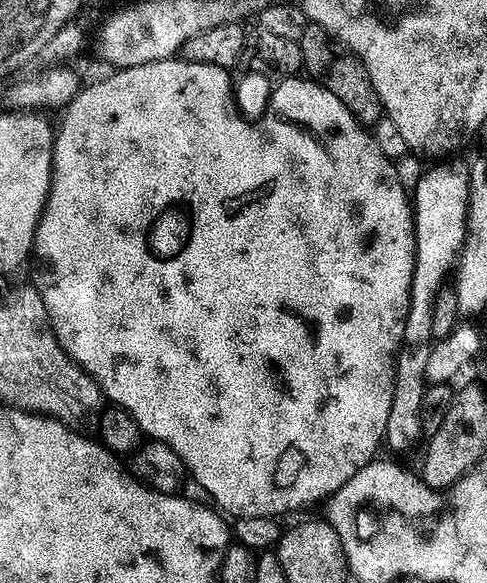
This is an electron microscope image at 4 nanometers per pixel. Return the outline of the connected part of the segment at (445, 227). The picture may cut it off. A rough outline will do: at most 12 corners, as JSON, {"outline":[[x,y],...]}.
{"outline":[[468,164],[413,189],[415,265],[386,446],[422,438],[433,301],[467,236]]}

